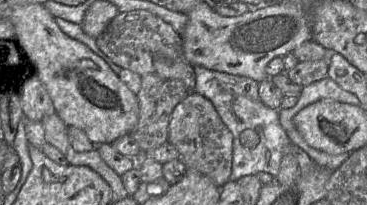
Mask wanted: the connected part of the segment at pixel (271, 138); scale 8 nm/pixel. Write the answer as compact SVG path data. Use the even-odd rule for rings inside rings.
M194 66L194 72L195 93L203 95L213 103L233 135L233 164L229 180L238 181L243 176L257 175L260 172L269 173L276 178L290 140L280 124L278 109L267 107L260 100L259 83L248 77L210 70L202 66ZM246 129L254 130L258 134L259 143L255 148L247 148L241 143L240 134Z

